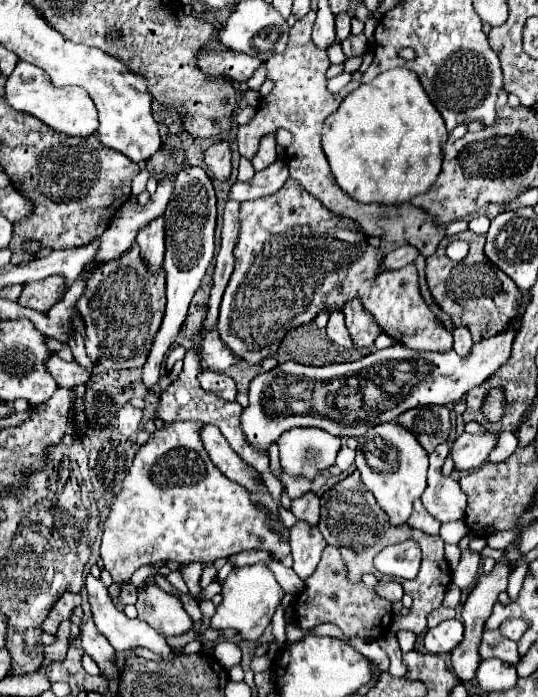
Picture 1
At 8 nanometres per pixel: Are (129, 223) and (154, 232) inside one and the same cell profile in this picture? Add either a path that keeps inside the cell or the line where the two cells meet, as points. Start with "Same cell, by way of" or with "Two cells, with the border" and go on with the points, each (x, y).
Two cells, with the border (136, 241), (136, 236), (142, 228), (148, 226), (150, 222), (153, 222), (154, 220), (163, 217)

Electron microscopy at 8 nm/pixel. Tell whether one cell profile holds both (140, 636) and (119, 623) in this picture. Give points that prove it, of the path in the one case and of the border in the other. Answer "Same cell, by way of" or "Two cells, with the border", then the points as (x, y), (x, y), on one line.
Same cell, by way of (130, 630)

